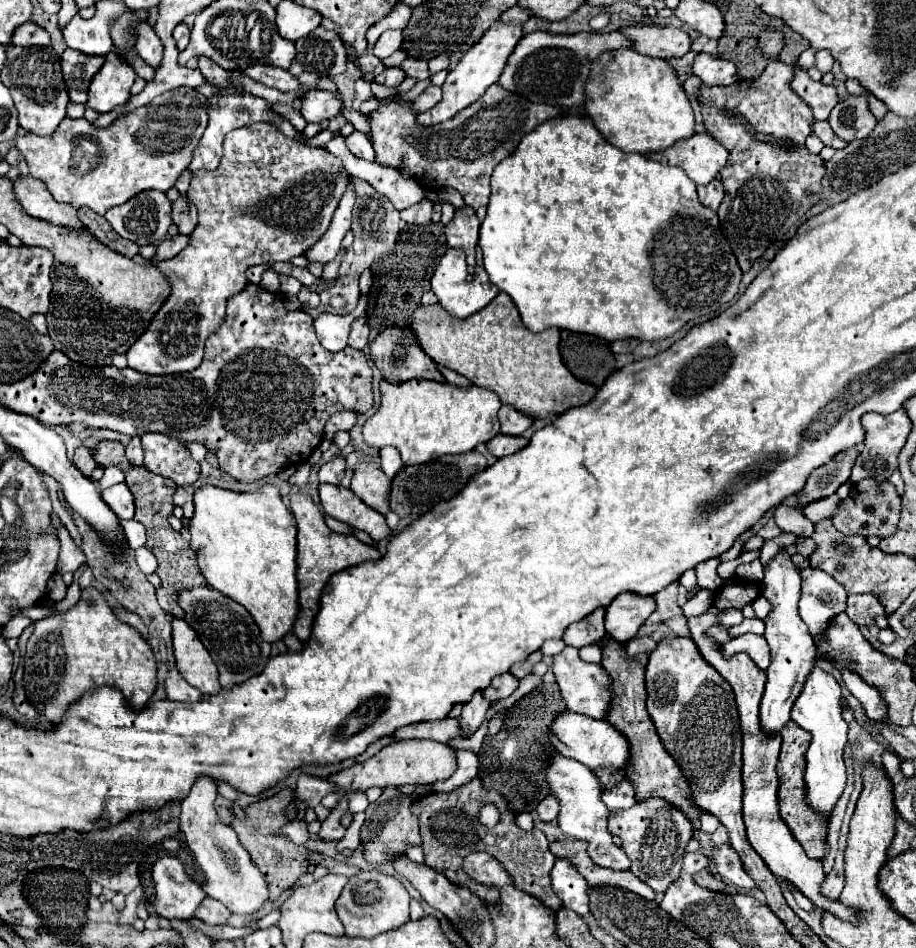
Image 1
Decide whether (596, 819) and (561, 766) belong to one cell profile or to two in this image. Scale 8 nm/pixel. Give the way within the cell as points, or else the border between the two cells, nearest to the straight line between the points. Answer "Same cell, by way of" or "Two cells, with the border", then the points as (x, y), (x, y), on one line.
Same cell, by way of (565, 768)

